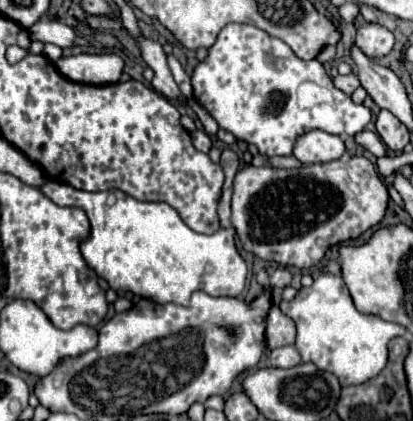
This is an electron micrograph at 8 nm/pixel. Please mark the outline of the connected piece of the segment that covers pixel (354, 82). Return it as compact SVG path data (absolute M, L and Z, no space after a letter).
M338 75L338 77L334 77L334 85L340 89L340 91L344 91L346 95L352 95L352 91L356 89L356 87L360 87L360 81L358 81L358 77L356 75Z

